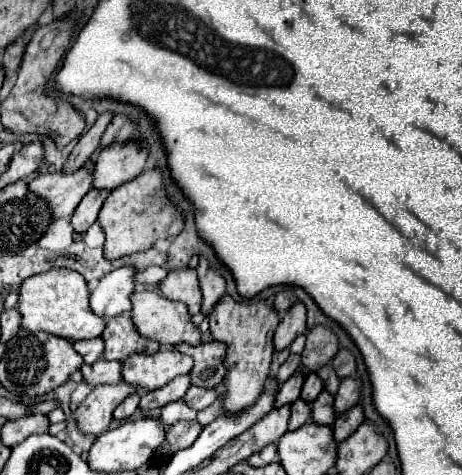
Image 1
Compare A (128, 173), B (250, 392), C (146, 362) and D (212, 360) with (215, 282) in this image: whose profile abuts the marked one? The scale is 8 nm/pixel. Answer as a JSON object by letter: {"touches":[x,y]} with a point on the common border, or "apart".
{"A":"apart","B":{"touches":[216,305]},"C":"apart","D":"apart"}

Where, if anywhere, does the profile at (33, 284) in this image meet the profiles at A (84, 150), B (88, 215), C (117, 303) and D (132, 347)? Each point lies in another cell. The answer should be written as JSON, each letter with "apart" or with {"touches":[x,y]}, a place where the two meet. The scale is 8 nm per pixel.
{"A":"apart","B":"apart","C":{"touches":[92,310]},"D":{"touches":[103,328]}}

